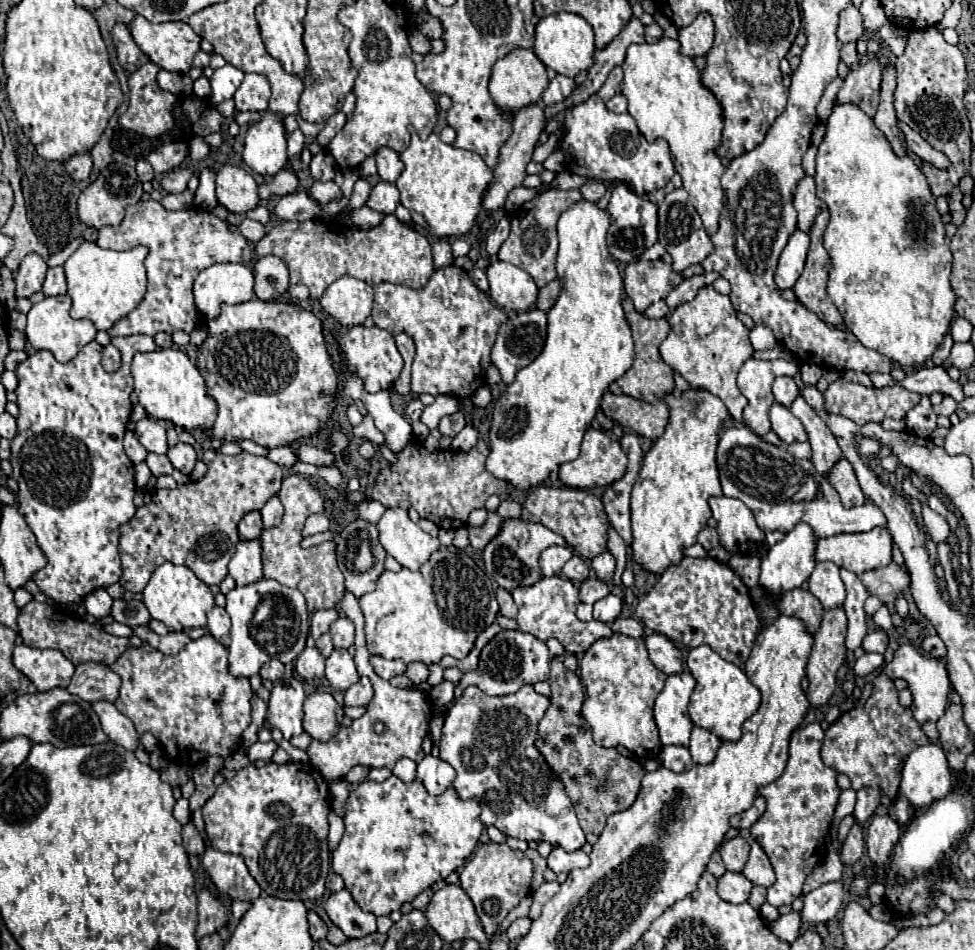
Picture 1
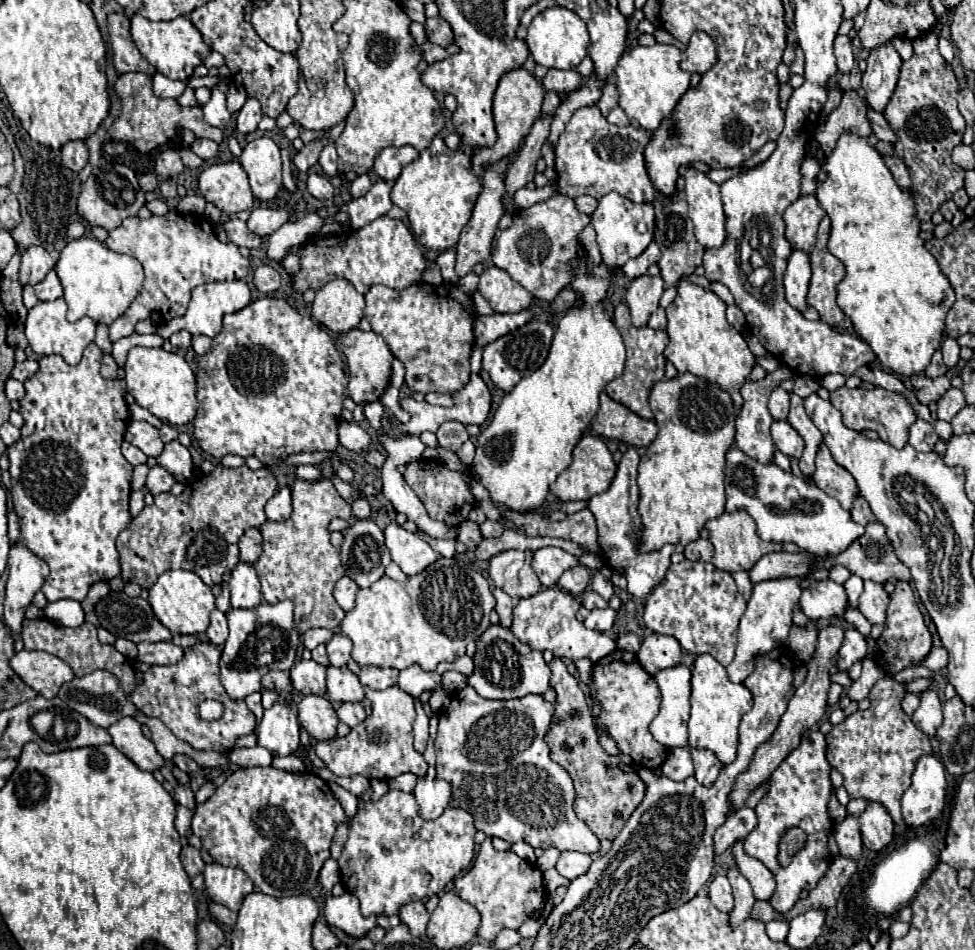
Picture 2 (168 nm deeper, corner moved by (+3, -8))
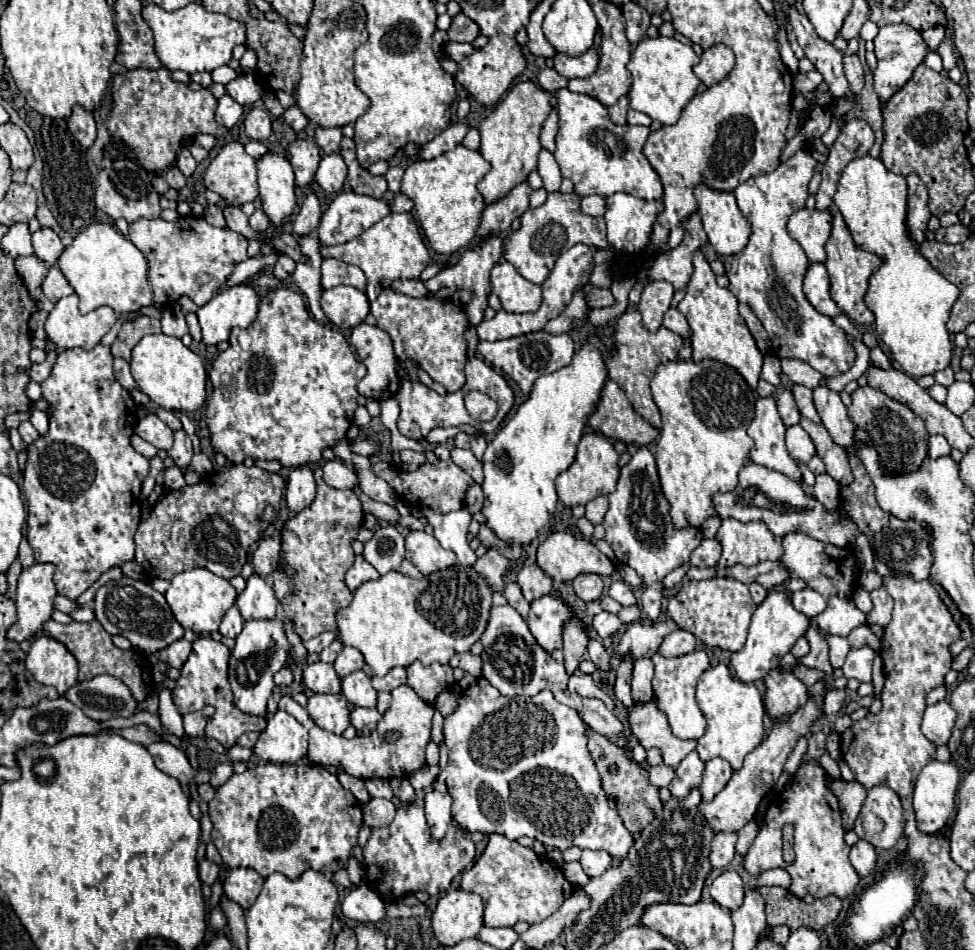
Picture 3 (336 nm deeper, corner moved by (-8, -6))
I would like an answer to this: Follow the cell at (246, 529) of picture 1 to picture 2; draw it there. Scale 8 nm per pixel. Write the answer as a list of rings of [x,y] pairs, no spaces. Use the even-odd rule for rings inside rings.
[[[249,527],[243,537],[239,539],[239,551],[241,551],[241,561],[255,563],[261,553],[261,531],[257,527]]]

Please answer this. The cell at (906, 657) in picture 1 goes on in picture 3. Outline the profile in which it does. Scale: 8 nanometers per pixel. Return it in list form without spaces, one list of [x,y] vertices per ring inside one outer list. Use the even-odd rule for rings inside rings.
[[[940,701],[926,709],[922,719],[922,733],[934,745],[946,745],[950,739],[954,721],[956,721],[956,711],[950,707],[948,701]]]

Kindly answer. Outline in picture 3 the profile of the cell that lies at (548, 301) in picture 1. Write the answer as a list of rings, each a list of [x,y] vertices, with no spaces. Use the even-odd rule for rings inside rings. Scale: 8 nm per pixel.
[[[592,289],[592,293],[588,295],[588,307],[592,307],[592,309],[610,307],[614,303],[616,303],[616,299],[610,293],[610,289]]]

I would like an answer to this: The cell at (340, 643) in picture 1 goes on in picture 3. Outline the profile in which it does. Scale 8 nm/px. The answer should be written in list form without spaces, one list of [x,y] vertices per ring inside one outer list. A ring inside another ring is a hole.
[[[344,647],[344,651],[338,655],[338,659],[334,663],[334,669],[340,677],[346,677],[346,675],[350,675],[362,667],[364,667],[364,657],[354,647]]]

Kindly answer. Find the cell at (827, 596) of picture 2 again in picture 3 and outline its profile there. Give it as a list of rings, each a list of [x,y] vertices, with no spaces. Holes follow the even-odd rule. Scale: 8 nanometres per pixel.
[[[814,589],[796,591],[790,595],[790,601],[798,611],[802,611],[808,617],[814,617],[826,609],[826,599],[822,599],[822,595],[818,595],[818,591]]]

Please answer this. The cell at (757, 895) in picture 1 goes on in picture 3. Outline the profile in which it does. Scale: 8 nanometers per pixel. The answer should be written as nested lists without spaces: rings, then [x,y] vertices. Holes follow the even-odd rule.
[[[758,887],[756,891],[766,901],[766,919],[770,927],[786,925],[790,931],[796,931],[800,927],[820,931],[830,925],[842,909],[842,901],[834,897],[816,899],[808,905],[782,887]]]

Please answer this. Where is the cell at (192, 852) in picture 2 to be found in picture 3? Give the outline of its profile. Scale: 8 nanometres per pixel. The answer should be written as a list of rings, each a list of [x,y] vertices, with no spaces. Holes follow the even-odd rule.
[[[204,859],[204,861],[200,863],[200,869],[198,869],[198,873],[200,873],[200,879],[202,879],[202,883],[206,883],[206,885],[214,885],[214,883],[216,883],[216,879],[218,879],[218,873],[220,873],[220,869],[218,869],[218,865],[216,865],[216,863],[212,863],[212,861]]]

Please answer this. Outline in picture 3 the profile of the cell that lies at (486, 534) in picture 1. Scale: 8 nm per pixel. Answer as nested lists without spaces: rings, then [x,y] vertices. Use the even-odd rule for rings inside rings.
[[[488,549],[486,555],[482,555],[476,561],[474,569],[478,571],[480,577],[484,577],[488,581],[492,591],[502,593],[502,589],[504,589],[504,573],[508,569],[508,559],[504,555],[500,555],[498,551]]]

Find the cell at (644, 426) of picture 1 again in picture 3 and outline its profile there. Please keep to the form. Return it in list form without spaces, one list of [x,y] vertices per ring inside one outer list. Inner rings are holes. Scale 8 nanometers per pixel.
[[[606,379],[600,401],[588,417],[588,425],[610,440],[624,443],[648,445],[658,435],[658,431],[632,409],[624,391],[612,379]]]

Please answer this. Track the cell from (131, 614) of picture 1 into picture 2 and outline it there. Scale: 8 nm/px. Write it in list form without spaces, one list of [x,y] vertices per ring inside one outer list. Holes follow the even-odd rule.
[[[111,591],[105,599],[95,605],[95,615],[107,631],[115,637],[125,637],[133,643],[141,641],[169,641],[171,633],[155,621],[151,605],[141,597],[127,597],[123,591]]]

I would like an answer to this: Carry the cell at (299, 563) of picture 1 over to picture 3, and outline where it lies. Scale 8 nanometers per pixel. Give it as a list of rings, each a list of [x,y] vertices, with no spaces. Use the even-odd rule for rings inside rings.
[[[316,467],[314,477],[318,485],[316,499],[292,519],[288,519],[282,529],[282,557],[290,567],[296,569],[296,577],[292,583],[286,583],[286,577],[278,569],[272,573],[276,597],[282,603],[286,617],[294,619],[296,631],[304,641],[324,631],[338,629],[336,611],[346,607],[352,595],[352,591],[344,583],[344,575],[354,563],[352,541],[358,537],[358,531],[364,521],[362,505],[354,491],[340,491],[326,485],[320,467]],[[292,587],[296,589],[296,595],[288,597],[288,591]]]

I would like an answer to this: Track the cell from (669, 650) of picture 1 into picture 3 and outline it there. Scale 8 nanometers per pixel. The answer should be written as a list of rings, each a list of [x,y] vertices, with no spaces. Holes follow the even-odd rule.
[[[678,629],[678,631],[672,631],[664,639],[658,653],[666,655],[666,657],[678,657],[678,655],[686,655],[686,653],[690,653],[694,649],[696,649],[696,637],[690,631]]]

